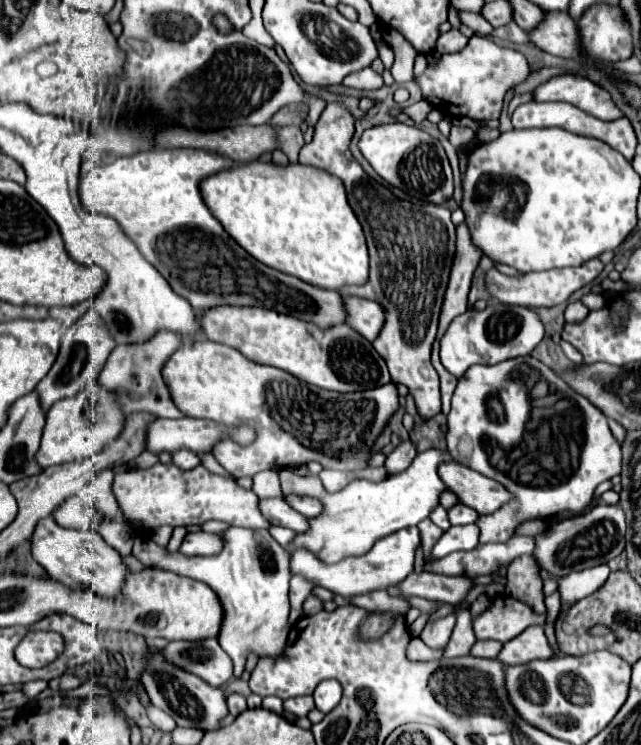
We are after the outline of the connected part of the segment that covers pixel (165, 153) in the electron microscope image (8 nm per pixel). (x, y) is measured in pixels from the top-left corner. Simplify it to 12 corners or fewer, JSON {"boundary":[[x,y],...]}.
{"boundary":[[155,148],[81,178],[195,310],[347,322],[343,296],[245,252],[199,184],[235,162]]}

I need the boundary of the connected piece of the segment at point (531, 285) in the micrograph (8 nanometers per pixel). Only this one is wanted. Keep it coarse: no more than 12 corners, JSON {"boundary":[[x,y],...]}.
{"boundary":[[585,266],[505,276],[491,268],[485,282],[501,304],[559,306],[603,272]]}

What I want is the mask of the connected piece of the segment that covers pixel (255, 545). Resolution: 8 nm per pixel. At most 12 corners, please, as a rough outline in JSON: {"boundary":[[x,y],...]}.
{"boundary":[[267,530],[219,532],[213,556],[135,538],[133,556],[209,584],[221,648],[281,654],[289,634],[289,552]]}

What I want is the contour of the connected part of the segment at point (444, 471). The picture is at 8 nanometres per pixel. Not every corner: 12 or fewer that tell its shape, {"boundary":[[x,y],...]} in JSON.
{"boundary":[[459,462],[439,470],[447,488],[479,514],[513,494]]}

